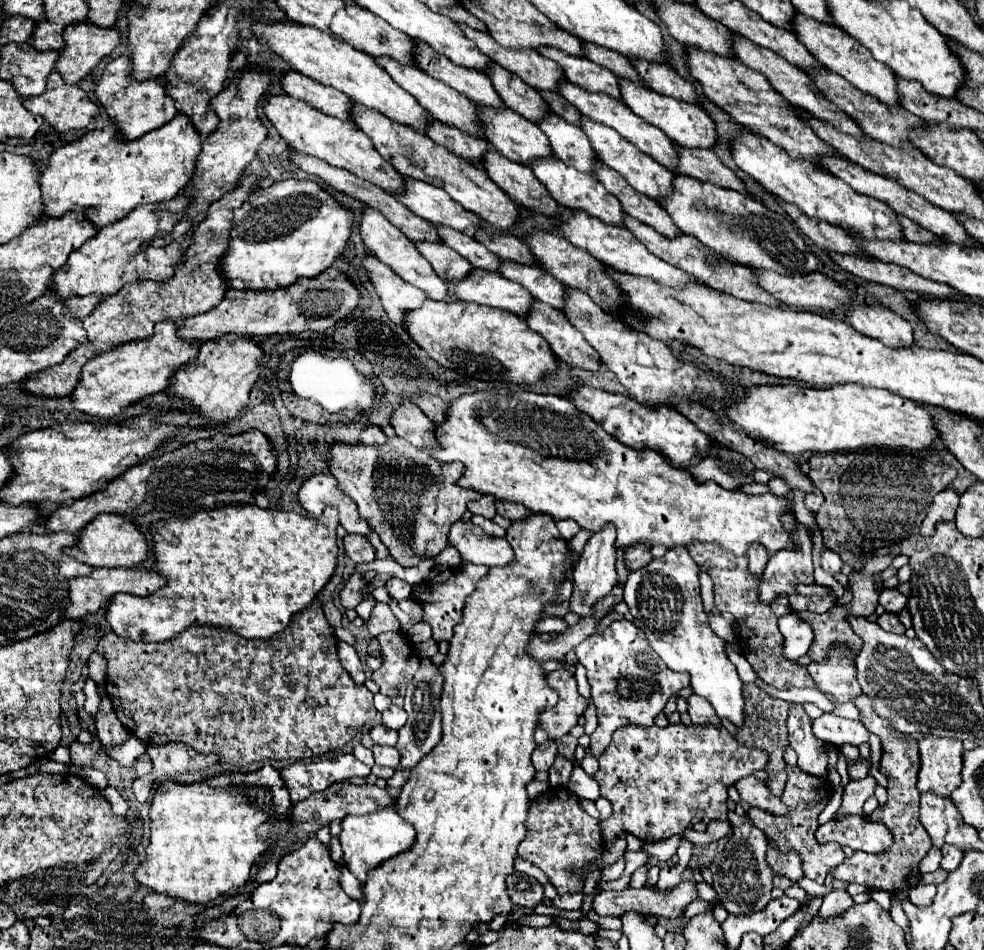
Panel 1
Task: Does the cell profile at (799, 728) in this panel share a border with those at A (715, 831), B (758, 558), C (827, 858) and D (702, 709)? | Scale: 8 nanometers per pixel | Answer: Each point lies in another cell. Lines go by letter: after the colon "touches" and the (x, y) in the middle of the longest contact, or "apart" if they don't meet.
A: apart
B: apart
C: touches (810, 773)
D: apart

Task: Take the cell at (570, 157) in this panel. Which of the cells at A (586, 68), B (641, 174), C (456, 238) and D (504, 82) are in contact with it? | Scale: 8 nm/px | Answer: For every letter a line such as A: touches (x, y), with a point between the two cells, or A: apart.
A: apart
B: touches (589, 142)
C: apart
D: touches (543, 117)

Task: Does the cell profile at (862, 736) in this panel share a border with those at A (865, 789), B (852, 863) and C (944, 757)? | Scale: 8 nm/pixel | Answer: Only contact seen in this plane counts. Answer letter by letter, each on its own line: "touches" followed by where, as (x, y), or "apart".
A: apart
B: touches (864, 726)
C: apart

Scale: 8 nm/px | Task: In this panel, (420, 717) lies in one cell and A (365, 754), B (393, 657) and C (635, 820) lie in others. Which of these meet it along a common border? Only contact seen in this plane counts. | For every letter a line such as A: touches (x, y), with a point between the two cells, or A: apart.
A: apart
B: touches (412, 678)
C: apart

